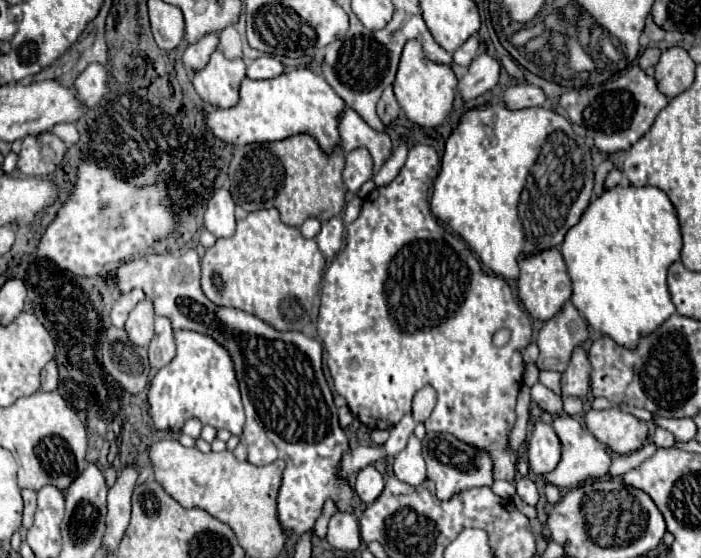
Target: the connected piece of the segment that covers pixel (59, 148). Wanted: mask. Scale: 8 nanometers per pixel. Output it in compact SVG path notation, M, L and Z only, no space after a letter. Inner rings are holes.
M51 132L25 136L17 168L25 176L49 176L57 170L65 152L67 152L65 142L61 142Z

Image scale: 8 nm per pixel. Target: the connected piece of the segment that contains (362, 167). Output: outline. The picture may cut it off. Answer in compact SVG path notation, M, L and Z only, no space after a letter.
M355 148L345 156L343 182L349 192L357 192L373 176L373 160L367 148Z

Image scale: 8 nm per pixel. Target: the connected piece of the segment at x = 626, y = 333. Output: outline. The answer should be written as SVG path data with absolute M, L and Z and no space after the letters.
M657 186L607 188L587 206L579 222L569 228L561 244L561 254L573 284L571 302L587 318L591 328L611 336L617 344L625 348L635 348L639 336L647 336L651 328L657 328L675 312L665 278L669 264L679 260L679 252L679 222L675 216L675 208L663 190L659 190Z

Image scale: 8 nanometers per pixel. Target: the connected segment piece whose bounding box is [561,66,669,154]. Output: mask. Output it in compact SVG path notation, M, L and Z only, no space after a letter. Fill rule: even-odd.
M631 66L619 78L607 80L605 84L569 90L561 96L561 106L569 112L573 128L591 138L593 144L605 152L613 154L619 150L629 150L653 124L655 116L667 106L667 96L659 92L653 76L647 76L639 66Z

